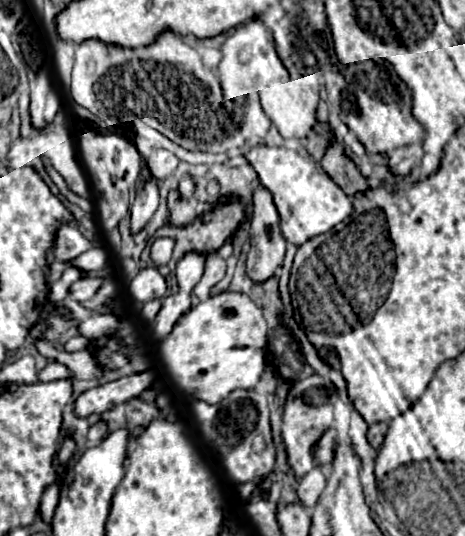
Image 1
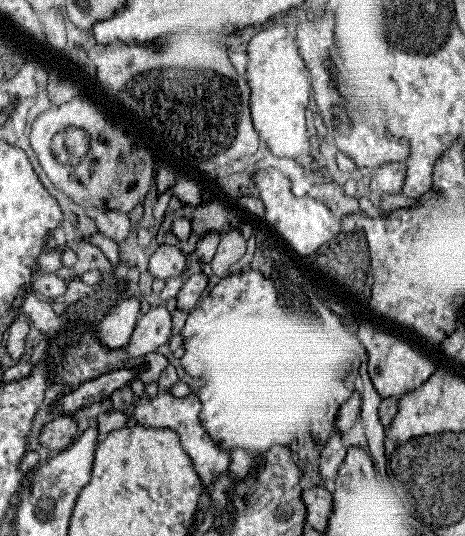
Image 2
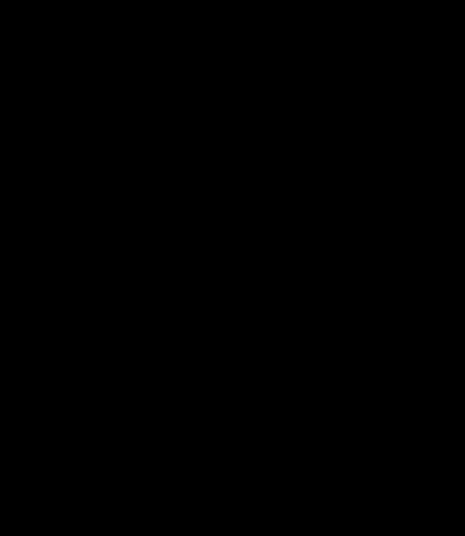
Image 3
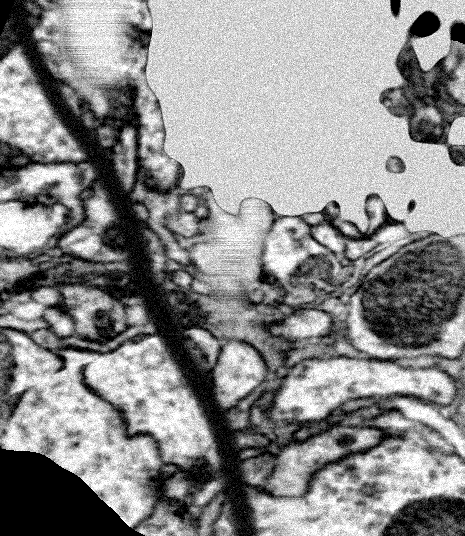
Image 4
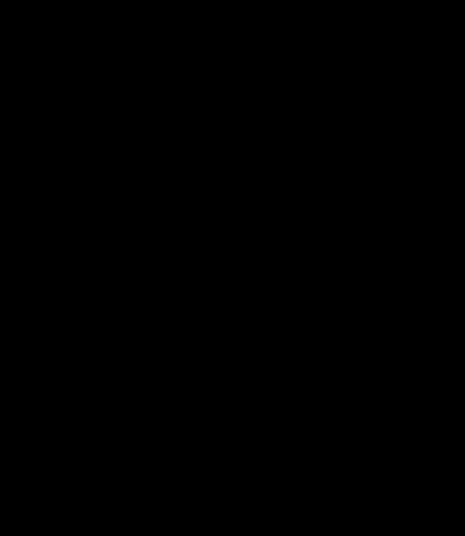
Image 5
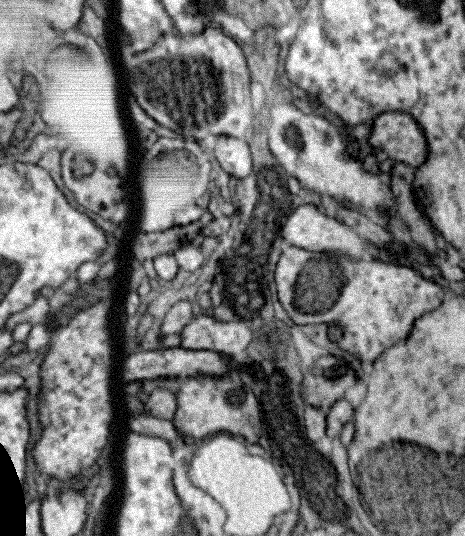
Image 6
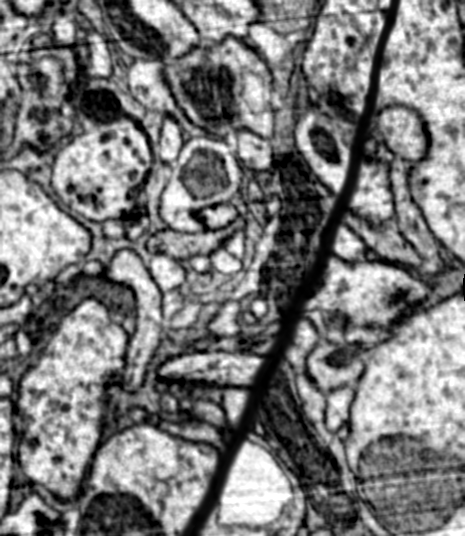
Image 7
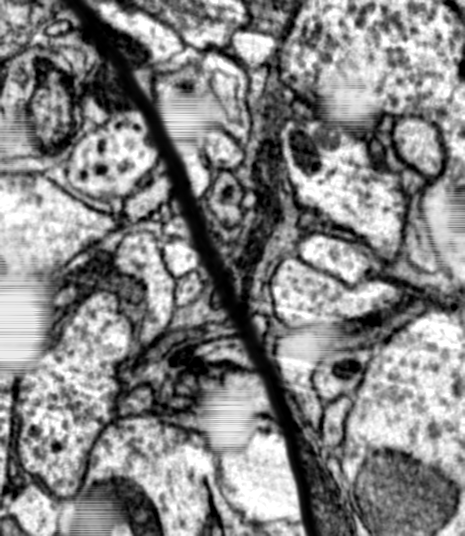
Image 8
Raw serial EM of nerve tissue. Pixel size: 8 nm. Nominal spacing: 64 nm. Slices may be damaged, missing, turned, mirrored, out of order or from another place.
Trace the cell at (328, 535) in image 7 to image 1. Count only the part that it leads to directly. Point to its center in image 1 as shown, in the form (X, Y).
(297, 526)

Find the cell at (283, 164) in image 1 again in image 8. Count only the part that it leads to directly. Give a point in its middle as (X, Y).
(338, 256)

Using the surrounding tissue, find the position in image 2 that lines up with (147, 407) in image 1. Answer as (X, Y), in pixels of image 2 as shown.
(108, 416)

